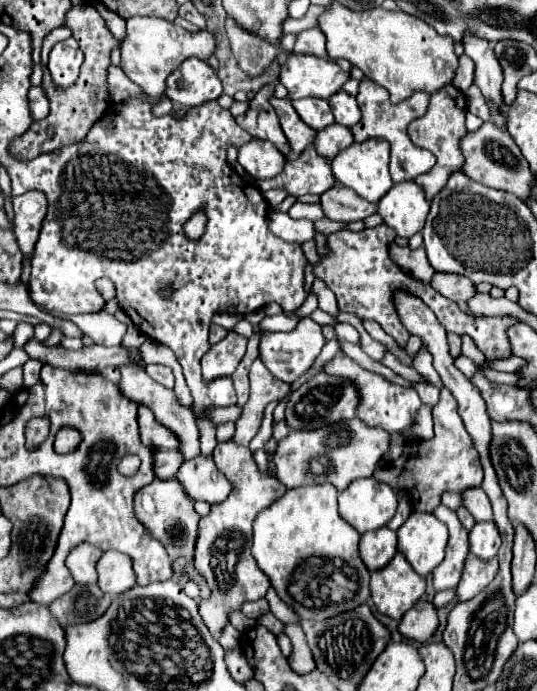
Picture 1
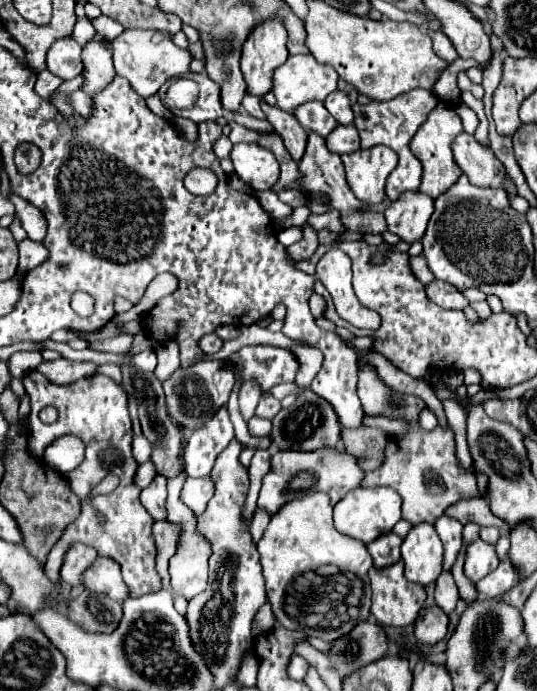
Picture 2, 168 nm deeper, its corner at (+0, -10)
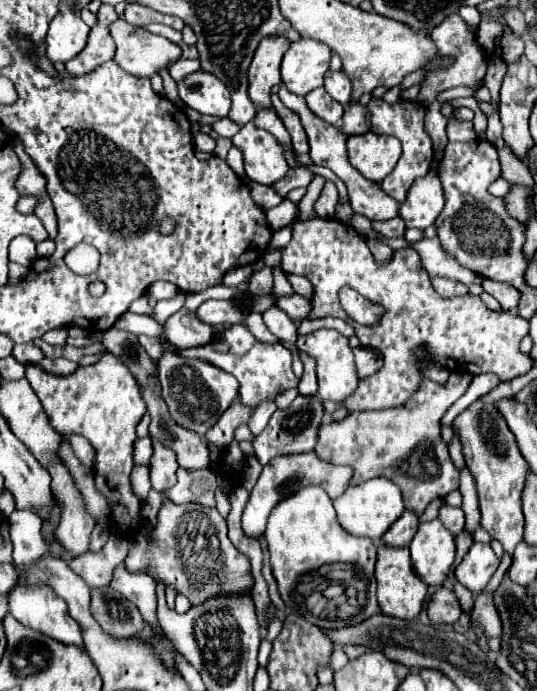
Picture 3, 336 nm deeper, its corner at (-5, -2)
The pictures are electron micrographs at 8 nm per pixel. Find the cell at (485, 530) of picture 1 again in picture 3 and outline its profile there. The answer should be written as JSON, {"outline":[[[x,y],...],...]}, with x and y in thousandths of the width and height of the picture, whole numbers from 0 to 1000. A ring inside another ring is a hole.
{"outline":[[[883,784],[872,802],[864,805],[864,810],[857,813],[857,819],[845,825],[845,831],[853,842],[860,842],[872,854],[879,854],[883,860],[894,860],[905,851],[916,831],[924,828],[927,816],[931,810],[912,793],[912,787]]]}

